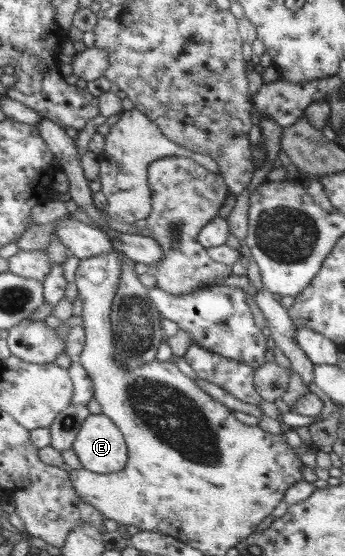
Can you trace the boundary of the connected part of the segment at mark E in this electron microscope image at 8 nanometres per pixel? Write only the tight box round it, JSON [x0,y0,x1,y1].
[73,414,127,474]

